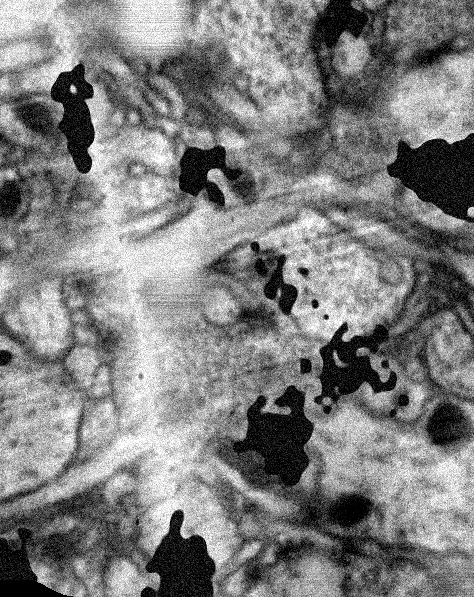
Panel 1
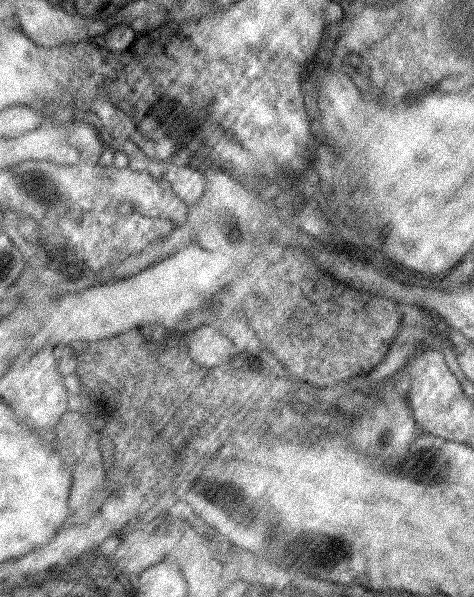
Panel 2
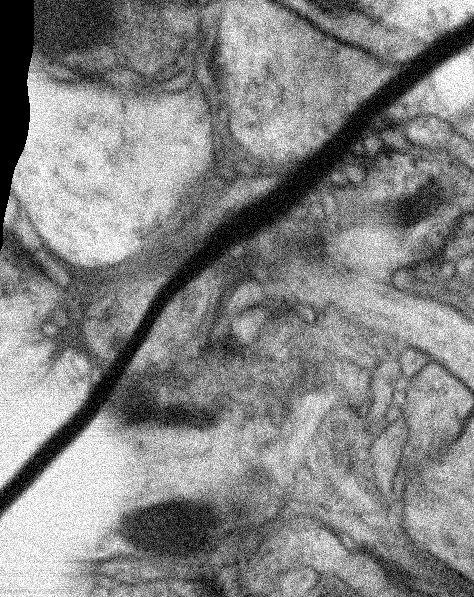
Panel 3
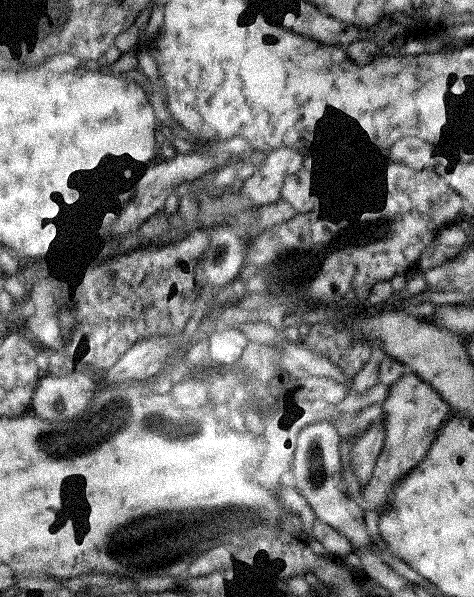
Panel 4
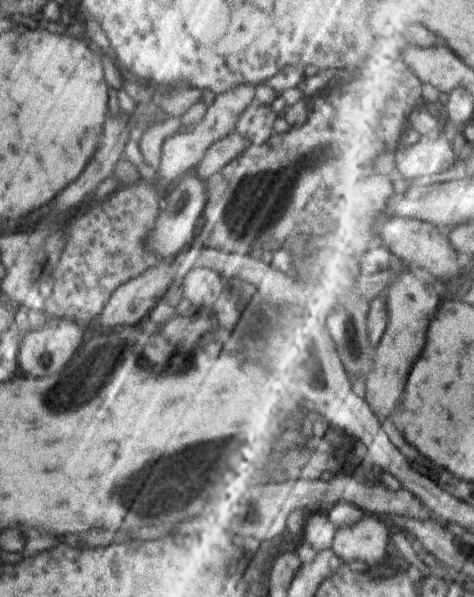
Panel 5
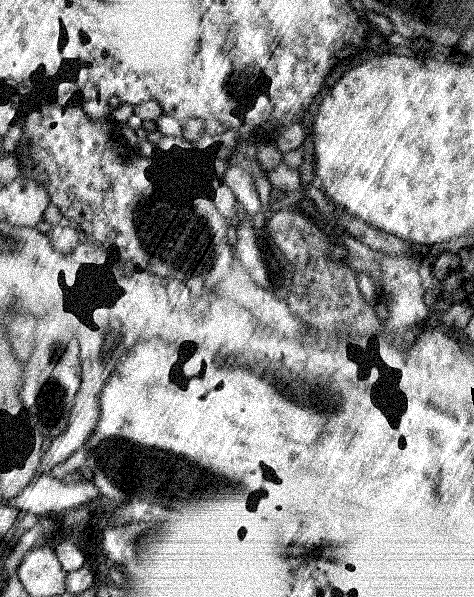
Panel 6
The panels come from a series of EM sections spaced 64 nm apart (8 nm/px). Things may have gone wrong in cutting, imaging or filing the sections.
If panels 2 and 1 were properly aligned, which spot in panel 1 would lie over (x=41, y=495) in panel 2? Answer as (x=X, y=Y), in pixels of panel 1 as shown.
(x=50, y=429)

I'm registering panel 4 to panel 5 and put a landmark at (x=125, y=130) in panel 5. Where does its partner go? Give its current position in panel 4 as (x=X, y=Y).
(x=169, y=183)

